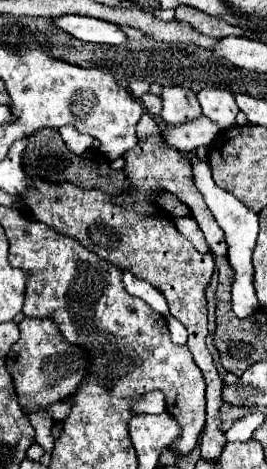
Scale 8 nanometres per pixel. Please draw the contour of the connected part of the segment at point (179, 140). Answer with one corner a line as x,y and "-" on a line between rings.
198,116
190,122
168,126
164,124
162,128
162,140
166,146
174,150
196,150
200,146
208,146
220,133
218,126
206,116

